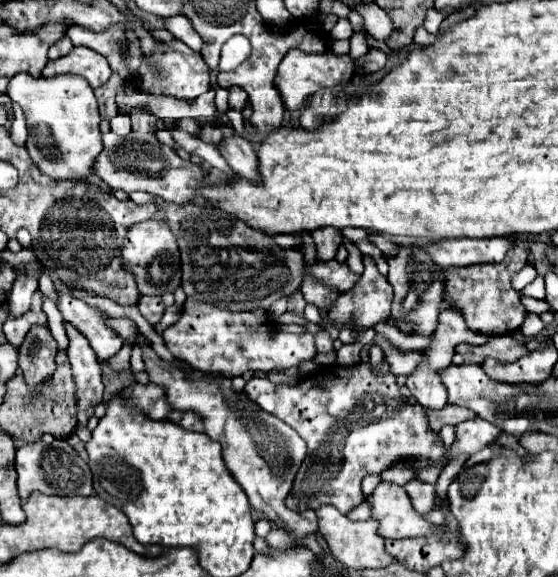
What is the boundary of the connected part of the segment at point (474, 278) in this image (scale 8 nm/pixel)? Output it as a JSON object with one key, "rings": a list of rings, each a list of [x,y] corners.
{"rings":[[[511,245],[501,263],[489,265],[467,265],[467,267],[447,267],[445,269],[445,299],[453,307],[461,309],[469,329],[485,335],[503,335],[517,331],[525,317],[527,309],[521,303],[521,295],[511,287],[511,277],[525,267],[527,253]]]}

